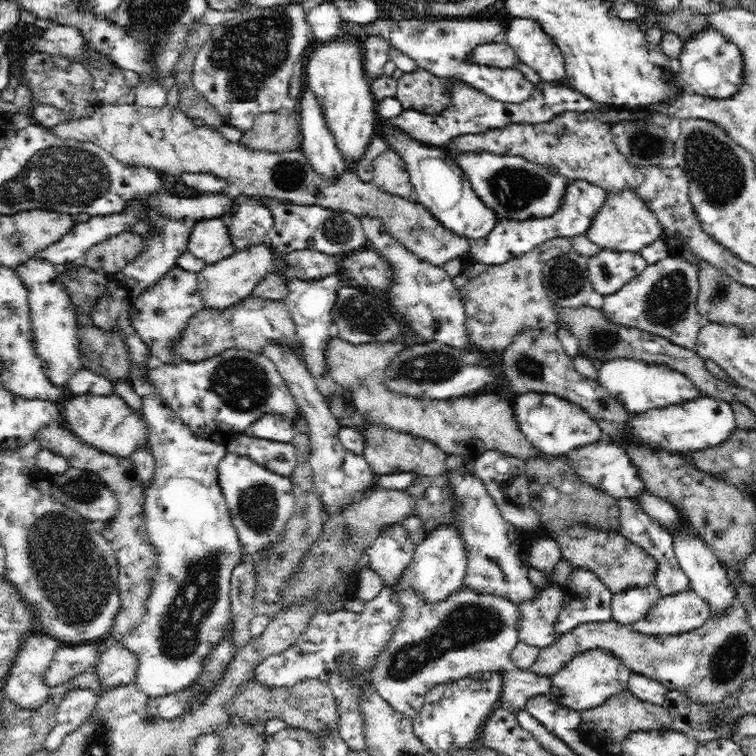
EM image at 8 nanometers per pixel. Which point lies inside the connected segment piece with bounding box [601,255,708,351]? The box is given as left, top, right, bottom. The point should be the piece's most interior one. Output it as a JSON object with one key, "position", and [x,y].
{"position":[662,300]}

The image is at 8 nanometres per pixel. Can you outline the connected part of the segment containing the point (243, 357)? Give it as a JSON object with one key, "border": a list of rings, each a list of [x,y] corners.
{"border":[[[239,347],[202,361],[163,362],[150,368],[145,380],[154,387],[158,398],[193,430],[194,436],[220,444],[246,434],[245,430],[266,413],[284,413],[294,422],[300,411],[276,365],[262,353]]]}

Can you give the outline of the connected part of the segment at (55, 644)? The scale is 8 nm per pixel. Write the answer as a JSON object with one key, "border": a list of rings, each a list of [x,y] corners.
{"border":[[[38,632],[30,633],[19,650],[18,656],[14,659],[9,675],[5,680],[4,695],[17,706],[26,710],[38,710],[48,702],[52,689],[44,682],[44,670],[50,666],[55,658],[55,652],[62,646],[62,643],[49,635]]]}

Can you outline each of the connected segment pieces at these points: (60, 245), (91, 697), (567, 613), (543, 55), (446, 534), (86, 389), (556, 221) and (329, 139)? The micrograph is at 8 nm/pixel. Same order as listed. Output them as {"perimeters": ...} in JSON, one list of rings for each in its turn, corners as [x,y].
{"perimeters":[[[[134,201],[129,210],[125,210],[122,215],[92,216],[88,222],[76,224],[59,242],[37,253],[34,258],[47,260],[59,269],[64,263],[80,263],[84,254],[93,245],[121,234],[127,231],[127,228],[144,221],[144,214],[146,209],[142,207],[142,203]]],[[[74,689],[58,706],[57,724],[44,741],[44,749],[50,754],[56,751],[64,738],[77,730],[96,709],[98,695],[92,690]]],[[[576,568],[572,571],[566,584],[560,586],[564,592],[563,606],[554,622],[554,631],[559,635],[588,622],[612,621],[611,598],[613,592],[591,571]]],[[[512,17],[503,41],[515,50],[520,62],[539,74],[542,81],[565,78],[565,60],[560,48],[535,20]]],[[[452,523],[438,525],[415,545],[413,559],[404,572],[404,588],[414,590],[423,602],[438,604],[456,594],[463,585],[467,569],[466,547]]],[[[82,367],[76,374],[73,374],[72,378],[67,380],[64,388],[69,396],[87,393],[106,396],[115,392],[113,380],[107,379],[104,375],[96,374],[86,367]]],[[[580,179],[573,180],[568,186],[565,206],[558,210],[556,215],[550,216],[549,219],[532,219],[524,222],[501,220],[490,235],[472,240],[469,253],[475,263],[487,266],[499,265],[515,260],[548,240],[558,238],[571,240],[574,236],[586,236],[593,227],[594,219],[607,203],[606,200],[608,200],[607,191],[603,188]]],[[[306,84],[298,100],[301,104],[299,114],[301,116],[301,150],[314,167],[318,174],[333,179],[338,175],[344,174],[346,161],[339,154],[338,145],[330,129],[326,126],[326,119],[318,104],[316,95]]]]}

